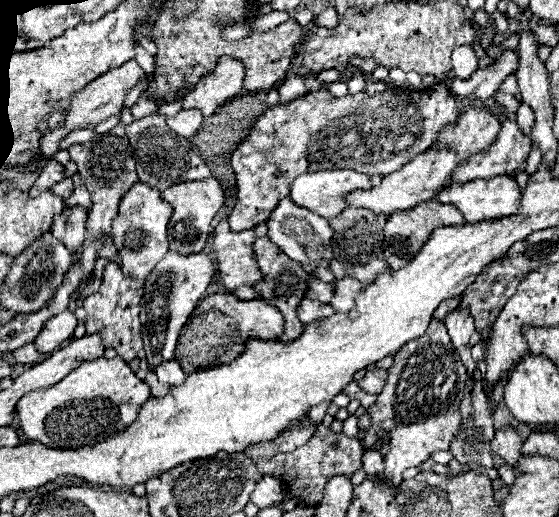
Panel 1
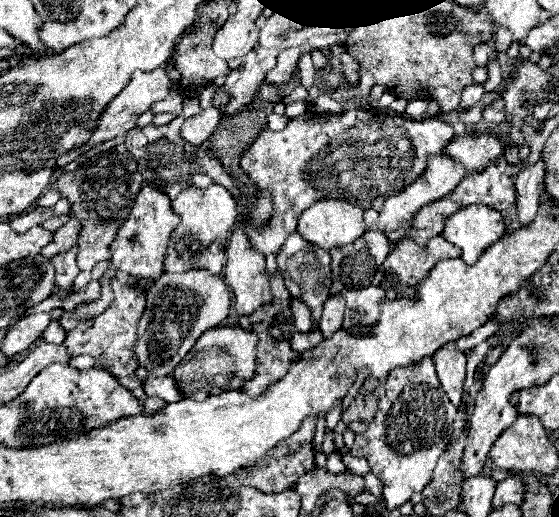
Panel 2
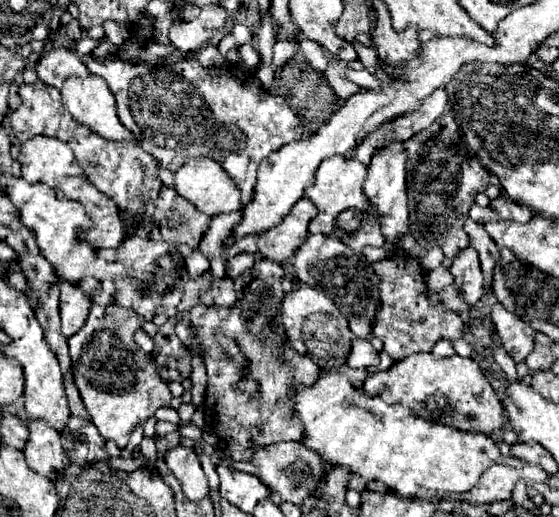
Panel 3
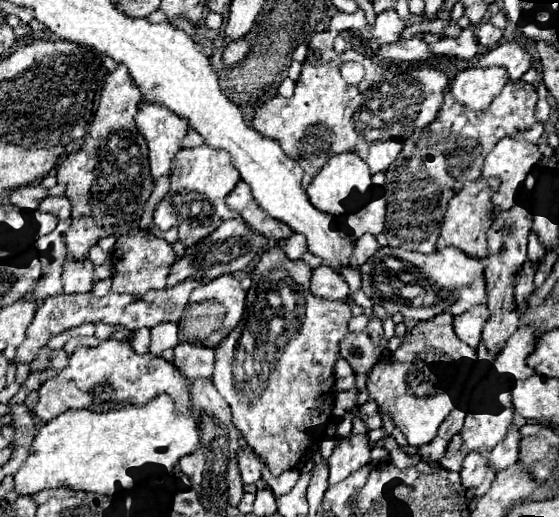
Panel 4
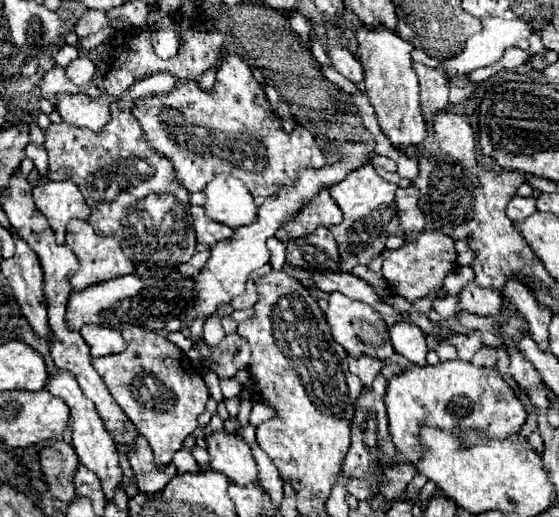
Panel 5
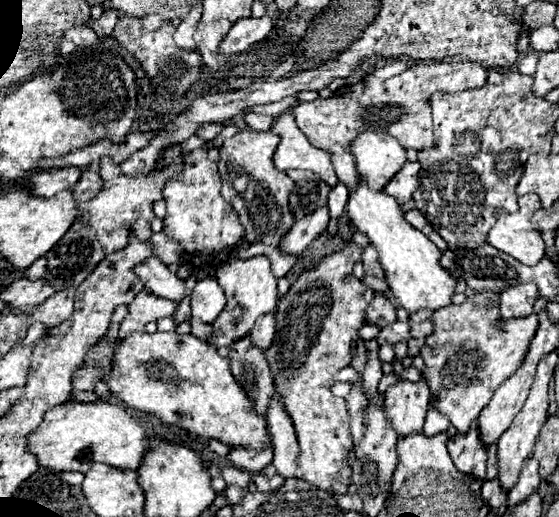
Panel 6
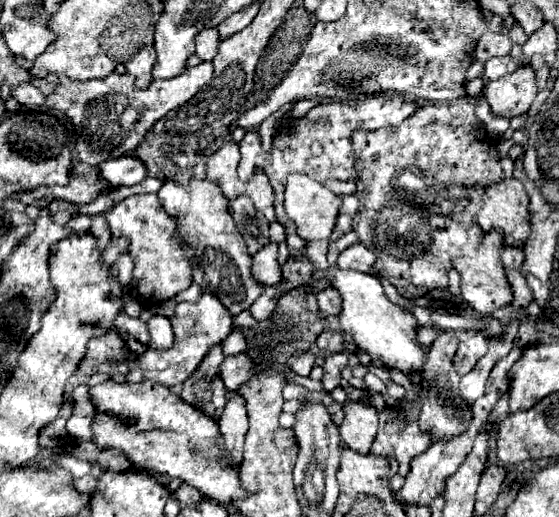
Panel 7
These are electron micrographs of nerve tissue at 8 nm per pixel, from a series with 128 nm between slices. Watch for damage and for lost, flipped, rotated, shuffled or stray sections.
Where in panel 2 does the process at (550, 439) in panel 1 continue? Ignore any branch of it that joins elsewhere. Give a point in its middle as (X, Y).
(512, 490)

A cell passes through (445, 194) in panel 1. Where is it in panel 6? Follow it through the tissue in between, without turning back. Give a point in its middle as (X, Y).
(551, 176)

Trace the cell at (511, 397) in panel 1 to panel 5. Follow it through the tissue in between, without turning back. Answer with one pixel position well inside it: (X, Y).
(20, 419)

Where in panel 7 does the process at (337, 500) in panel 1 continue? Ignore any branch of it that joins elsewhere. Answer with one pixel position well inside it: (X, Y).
(360, 428)

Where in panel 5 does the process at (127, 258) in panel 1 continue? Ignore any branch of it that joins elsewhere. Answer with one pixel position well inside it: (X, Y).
(384, 56)

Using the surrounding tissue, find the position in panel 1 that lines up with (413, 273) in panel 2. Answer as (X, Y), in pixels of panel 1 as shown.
(424, 239)

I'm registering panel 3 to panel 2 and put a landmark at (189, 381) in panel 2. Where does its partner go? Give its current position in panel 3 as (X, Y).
(335, 347)

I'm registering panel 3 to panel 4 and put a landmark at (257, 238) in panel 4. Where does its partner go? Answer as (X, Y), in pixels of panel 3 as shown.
(284, 249)

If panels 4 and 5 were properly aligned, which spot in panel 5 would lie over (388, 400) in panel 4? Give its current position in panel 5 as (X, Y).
(195, 414)

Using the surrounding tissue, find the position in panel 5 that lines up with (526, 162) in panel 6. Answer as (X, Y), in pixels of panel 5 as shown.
(81, 195)

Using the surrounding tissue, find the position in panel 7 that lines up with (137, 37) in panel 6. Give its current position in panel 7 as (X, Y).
(78, 83)

